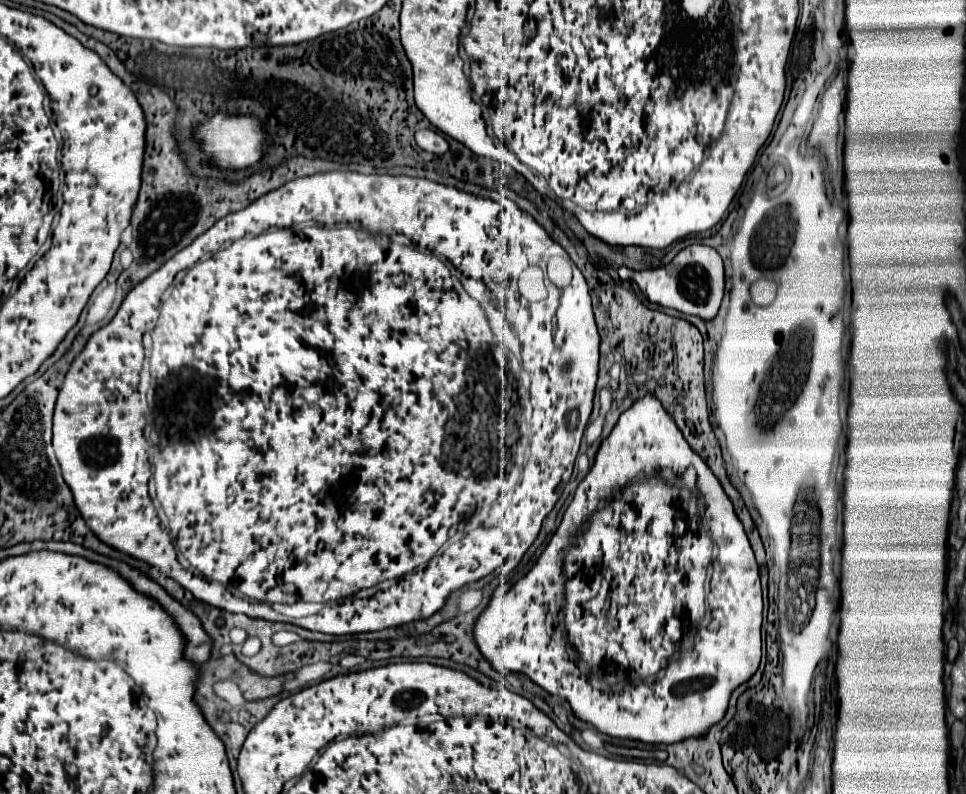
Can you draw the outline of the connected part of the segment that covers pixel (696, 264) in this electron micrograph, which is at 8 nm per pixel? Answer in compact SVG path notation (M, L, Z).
M690 245L682 249L666 267L638 271L638 287L650 303L710 321L716 317L724 297L724 261L712 247Z

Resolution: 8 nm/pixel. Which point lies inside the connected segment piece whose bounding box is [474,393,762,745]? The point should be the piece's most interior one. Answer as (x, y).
(640, 539)

